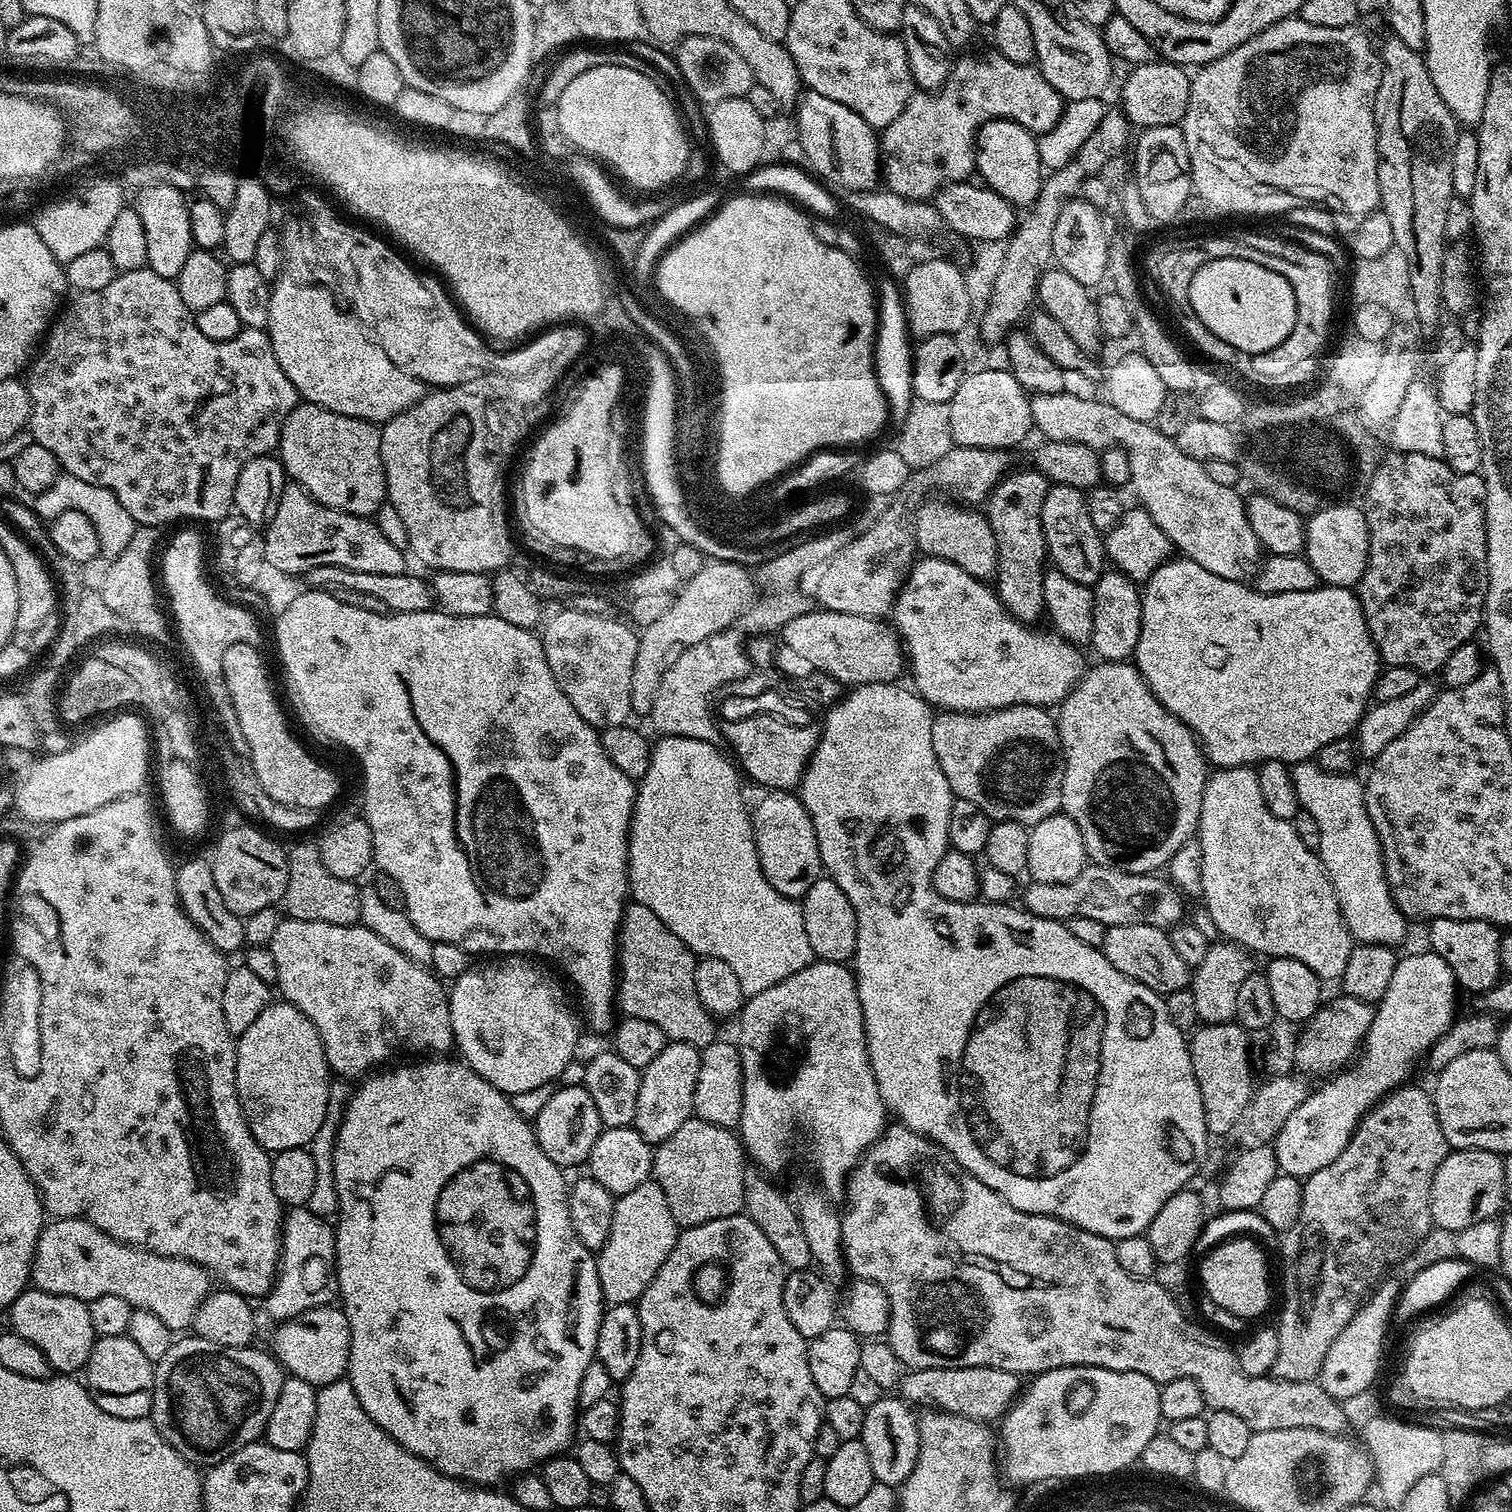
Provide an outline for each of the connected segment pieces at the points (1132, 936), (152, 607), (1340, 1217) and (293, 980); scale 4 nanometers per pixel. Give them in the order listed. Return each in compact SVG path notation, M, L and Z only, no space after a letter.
M1114 924L1106 927L1106 938L1102 949L1105 960L1127 976L1129 981L1146 986L1161 994L1180 992L1189 987L1190 966L1182 962L1178 950L1170 943L1167 931L1149 924Z
M152 526L137 527L135 534L126 545L126 550L113 560L107 561L108 569L104 572L104 581L98 585L102 602L106 602L106 606L110 606L114 614L123 618L129 629L133 628L138 635L145 636L148 640L164 640L168 636L168 628L170 632L165 609L164 612L160 609L160 600L156 597L158 580L152 577L152 568L154 572L152 555L156 552L156 532L157 529Z
M1401 1086L1384 1099L1376 1101L1375 1105L1368 1109L1367 1116L1356 1127L1356 1133L1350 1138L1346 1150L1342 1150L1342 1154L1338 1154L1338 1158L1334 1158L1334 1162L1330 1162L1330 1166L1318 1170L1303 1181L1302 1210L1298 1214L1298 1222L1294 1222L1294 1226L1290 1226L1290 1230L1283 1233L1282 1243L1278 1248L1278 1254L1284 1259L1284 1309L1280 1312L1280 1324L1278 1323L1276 1328L1280 1349L1271 1370L1271 1375L1278 1380L1289 1380L1290 1382L1316 1380L1322 1370L1322 1362L1326 1362L1326 1354L1330 1354L1330 1346L1334 1346L1334 1338L1338 1338L1338 1334L1342 1334L1342 1330L1346 1330L1350 1318L1354 1318L1354 1314L1368 1299L1373 1289L1387 1277L1384 1275L1387 1274L1388 1268L1402 1263L1427 1238L1428 1231L1433 1231L1434 1225L1430 1214L1430 1186L1434 1182L1434 1174L1438 1170L1438 1166L1442 1166L1450 1149L1442 1134L1442 1126L1438 1126L1438 1114L1431 1095L1427 1091L1424 1093L1420 1088L1412 1087Z
M291 918L281 919L278 930L274 930L274 938L270 945L271 952L274 954L275 965L278 968L276 984L287 1003L293 1004L318 1030L322 1038L324 1053L328 1059L329 1069L340 1078L363 1078L373 1071L377 1066L384 1066L389 1063L391 1056L396 1056L399 1052L420 1052L416 1054L448 1054L453 1051L454 1041L452 1039L452 1023L450 1022L450 1006L448 1005L448 992L439 976L429 970L423 964L416 964L406 954L394 950L390 942L382 942L378 934L374 934L369 928L360 924L350 926L330 926L330 922L302 922Z

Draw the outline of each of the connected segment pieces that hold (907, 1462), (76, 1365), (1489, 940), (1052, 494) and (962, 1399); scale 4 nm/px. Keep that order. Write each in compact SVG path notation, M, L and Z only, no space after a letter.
M886 1394L881 1400L874 1402L874 1406L870 1406L865 1411L859 1440L866 1446L866 1454L870 1454L870 1470L874 1470L877 1481L882 1484L899 1486L904 1483L906 1478L910 1478L910 1470L914 1470L914 1462L918 1458L920 1435L918 1434L917 1413L903 1399Z
M26 1290L12 1303L11 1316L11 1331L22 1334L26 1342L34 1342L34 1346L46 1354L46 1362L53 1373L76 1374L87 1368L90 1350L96 1345L98 1337L94 1326L90 1326L90 1310L85 1301L39 1290Z
M1438 918L1427 925L1428 944L1427 947L1444 959L1446 966L1454 970L1454 978L1461 989L1464 988L1473 994L1481 994L1490 990L1502 979L1502 969L1500 966L1500 955L1498 946L1500 945L1501 929L1497 925L1485 920L1455 920L1454 918Z
M1053 483L1042 502L1042 534L1048 547L1048 560L1055 571L1073 582L1094 586L1106 571L1104 536L1090 518L1087 495L1069 484Z
M966 1366L965 1368L914 1368L905 1371L900 1377L900 1387L898 1389L899 1395L903 1397L909 1405L917 1406L916 1404L924 1404L920 1406L931 1406L933 1409L941 1412L949 1412L950 1414L958 1414L959 1416L965 1416L971 1420L983 1420L985 1422L996 1422L1003 1417L1004 1413L1016 1403L1020 1393L1022 1391L1021 1377L1017 1376L1015 1372L1010 1370L994 1370L990 1366Z

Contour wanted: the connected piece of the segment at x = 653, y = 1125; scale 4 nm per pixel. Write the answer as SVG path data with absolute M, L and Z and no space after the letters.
M679 1042L665 1043L662 1054L650 1062L650 1066L642 1069L638 1086L638 1110L634 1125L638 1134L650 1145L658 1145L682 1122L693 1119L694 1086L698 1086L698 1066L700 1065L700 1049L692 1044Z

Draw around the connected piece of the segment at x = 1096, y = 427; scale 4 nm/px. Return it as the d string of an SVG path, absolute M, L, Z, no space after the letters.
M1037 392L1031 397L1032 422L1037 433L1044 435L1045 441L1061 440L1062 442L1074 442L1087 448L1103 450L1106 448L1122 448L1130 458L1130 488L1136 491L1139 503L1162 526L1166 538L1177 549L1180 548L1185 557L1198 566L1206 566L1210 574L1218 574L1227 580L1247 581L1260 567L1262 549L1258 540L1258 534L1254 534L1254 526L1250 526L1248 509L1245 497L1239 496L1239 491L1230 486L1222 486L1210 479L1206 474L1201 461L1190 458L1178 450L1175 439L1162 434L1156 429L1155 423L1134 422L1134 418L1126 418L1122 410L1118 410L1112 404L1103 399L1087 400L1086 398L1074 398L1065 392L1050 394L1049 392Z

